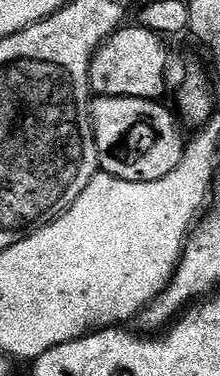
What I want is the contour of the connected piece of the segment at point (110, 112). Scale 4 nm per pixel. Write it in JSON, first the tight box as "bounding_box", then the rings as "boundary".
{"bounding_box":[92,97,187,183],"boundary":[[[97,97],[92,102],[93,134],[100,172],[131,183],[151,183],[179,167],[187,137],[181,134],[182,126],[174,110],[164,109],[161,103],[157,99],[148,101],[138,97]]]}

